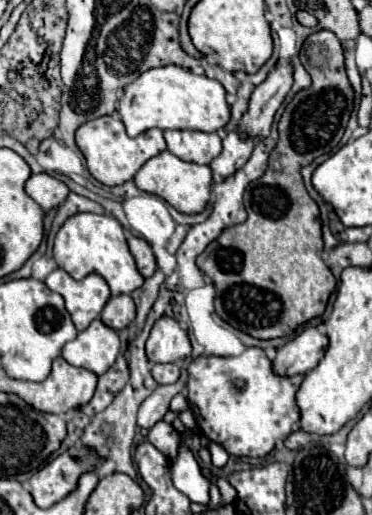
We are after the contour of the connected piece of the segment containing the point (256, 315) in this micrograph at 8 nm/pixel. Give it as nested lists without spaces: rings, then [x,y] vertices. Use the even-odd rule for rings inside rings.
[[[319,30],[311,34],[305,40],[299,56],[305,70],[311,74],[313,84],[311,88],[297,92],[295,98],[287,104],[279,120],[279,142],[271,152],[269,168],[259,180],[251,182],[245,190],[247,220],[243,224],[223,230],[223,234],[215,242],[211,242],[205,248],[205,252],[197,258],[197,268],[203,274],[207,274],[217,288],[215,310],[219,318],[229,320],[227,324],[259,340],[289,336],[297,330],[297,326],[309,322],[311,318],[321,316],[331,292],[337,286],[335,276],[321,260],[323,238],[321,238],[319,206],[305,190],[301,168],[311,164],[315,156],[333,154],[337,150],[339,140],[345,132],[349,114],[353,110],[353,90],[343,66],[341,42],[337,40],[333,32]]]

